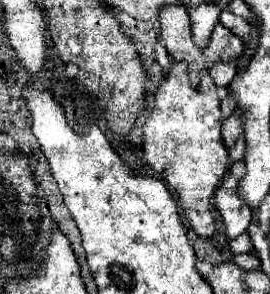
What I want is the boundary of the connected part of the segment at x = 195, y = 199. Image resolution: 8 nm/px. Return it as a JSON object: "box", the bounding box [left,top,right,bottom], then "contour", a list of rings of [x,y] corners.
{"box":[143,62,227,238],"contour":[[[173,62],[169,74],[165,76],[161,88],[155,94],[155,108],[149,114],[149,120],[143,124],[143,156],[147,164],[161,174],[167,188],[173,190],[173,194],[179,200],[181,214],[187,218],[189,226],[203,238],[213,238],[215,234],[215,202],[213,196],[227,172],[227,148],[223,148],[223,136],[221,136],[221,94],[219,88],[213,84],[209,72],[201,72],[201,76],[207,76],[207,86],[201,82],[201,88],[197,90],[191,84],[191,76],[185,62]]]}

